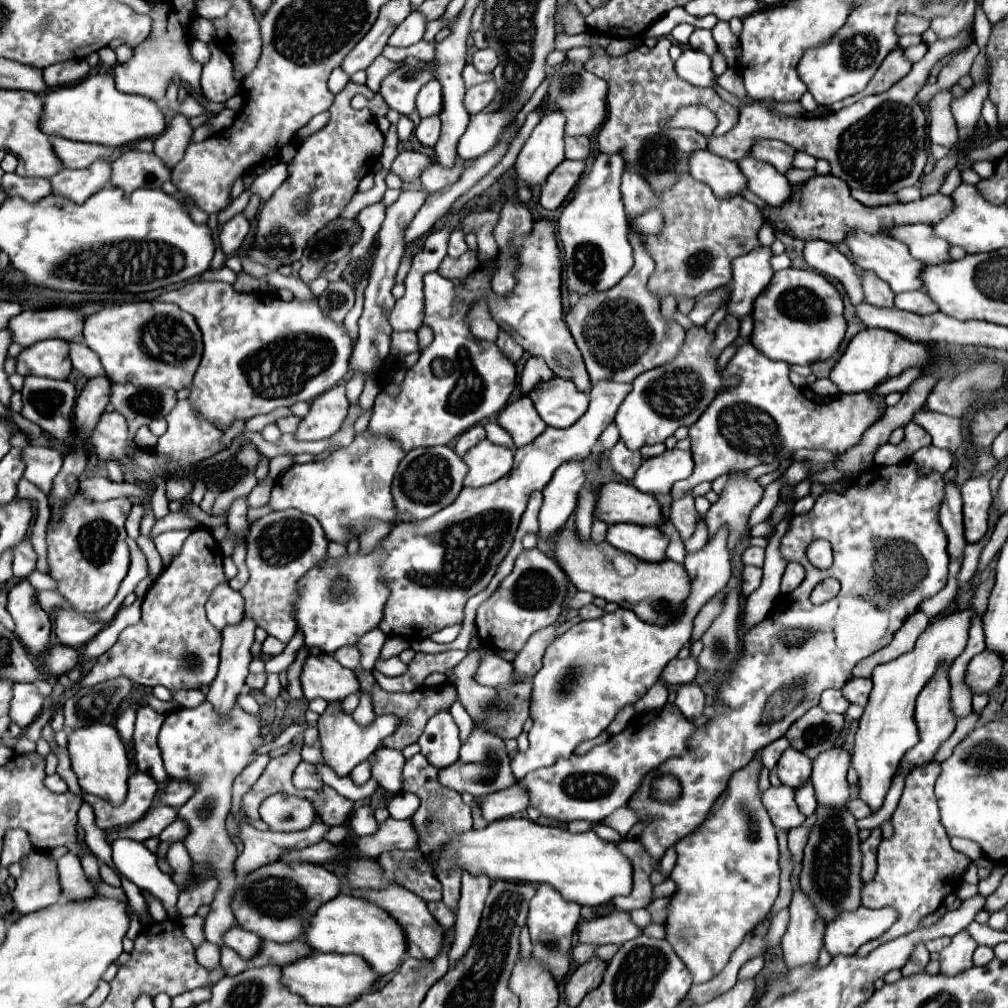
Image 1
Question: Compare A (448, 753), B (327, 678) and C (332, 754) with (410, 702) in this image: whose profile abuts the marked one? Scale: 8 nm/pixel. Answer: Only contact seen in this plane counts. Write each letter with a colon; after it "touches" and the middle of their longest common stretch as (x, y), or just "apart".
A: touches (428, 721)
B: touches (357, 679)
C: touches (398, 725)

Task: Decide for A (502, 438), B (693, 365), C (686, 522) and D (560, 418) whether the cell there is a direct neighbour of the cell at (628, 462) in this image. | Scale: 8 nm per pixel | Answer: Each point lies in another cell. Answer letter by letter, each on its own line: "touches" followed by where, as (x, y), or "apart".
A: apart
B: touches (627, 446)
C: apart
D: apart

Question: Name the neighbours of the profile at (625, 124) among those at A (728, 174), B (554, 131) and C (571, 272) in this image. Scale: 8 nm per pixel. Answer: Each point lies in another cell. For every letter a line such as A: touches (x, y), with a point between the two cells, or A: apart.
A: touches (689, 156)
B: apart
C: touches (615, 152)

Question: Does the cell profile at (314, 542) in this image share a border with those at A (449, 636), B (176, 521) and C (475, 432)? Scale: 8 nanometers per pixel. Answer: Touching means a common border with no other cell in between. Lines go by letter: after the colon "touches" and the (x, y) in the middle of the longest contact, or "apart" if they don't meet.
A: apart
B: apart
C: apart

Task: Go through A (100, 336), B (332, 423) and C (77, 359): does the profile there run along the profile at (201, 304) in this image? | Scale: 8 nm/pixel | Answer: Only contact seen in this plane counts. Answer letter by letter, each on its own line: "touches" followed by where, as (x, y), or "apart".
A: touches (198, 328)
B: touches (326, 390)
C: apart

